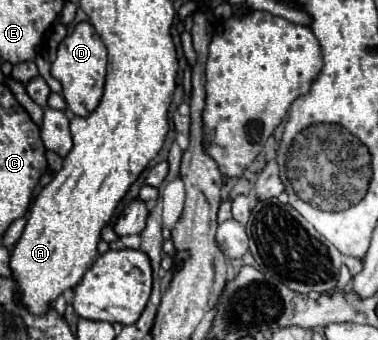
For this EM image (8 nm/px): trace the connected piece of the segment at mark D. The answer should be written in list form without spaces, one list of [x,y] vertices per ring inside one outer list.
[[[88,21],[78,23],[74,31],[60,41],[58,55],[52,63],[52,77],[62,83],[62,95],[74,115],[86,117],[100,103],[106,77],[106,47]]]

